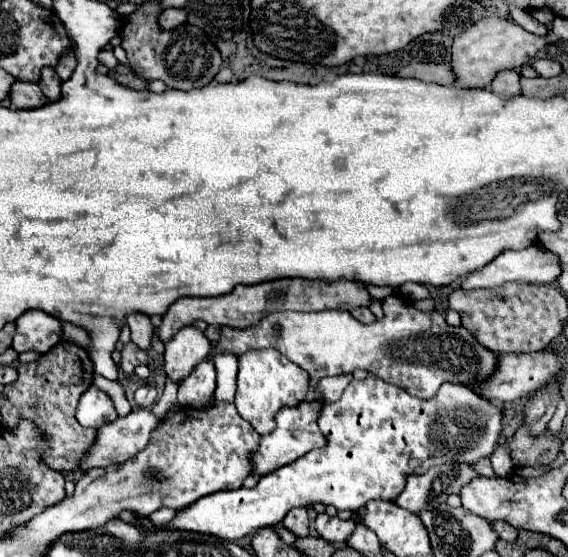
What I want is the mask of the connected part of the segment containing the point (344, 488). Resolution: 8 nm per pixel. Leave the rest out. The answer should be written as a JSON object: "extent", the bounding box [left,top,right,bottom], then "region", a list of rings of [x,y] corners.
{"extent":[137,374,503,540],"region":[[[369,374],[363,382],[353,380],[349,388],[343,392],[341,400],[327,404],[319,418],[321,432],[327,436],[327,446],[319,450],[311,450],[297,462],[291,462],[271,474],[263,474],[255,488],[237,488],[237,490],[223,490],[215,494],[207,494],[195,504],[187,506],[187,510],[179,510],[175,518],[167,526],[155,526],[149,518],[139,518],[137,524],[143,532],[157,532],[159,528],[171,530],[187,530],[187,532],[201,532],[211,534],[223,540],[241,540],[245,536],[255,534],[259,528],[275,528],[291,508],[305,508],[313,504],[335,506],[337,510],[359,510],[369,500],[395,500],[405,486],[407,476],[423,474],[431,466],[441,466],[443,462],[467,462],[475,464],[477,460],[491,456],[497,446],[497,440],[503,432],[501,424],[501,408],[495,406],[491,400],[475,394],[467,386],[445,382],[441,384],[439,392],[431,400],[419,400],[409,396],[399,386],[387,384],[381,378]]]}

